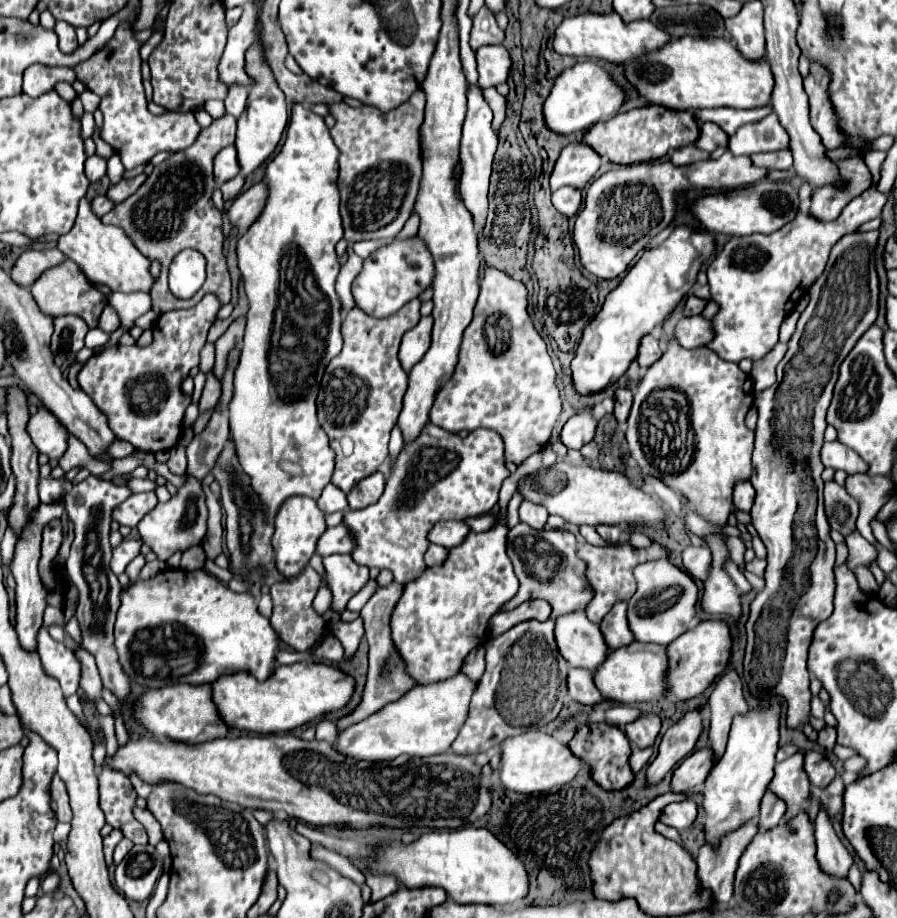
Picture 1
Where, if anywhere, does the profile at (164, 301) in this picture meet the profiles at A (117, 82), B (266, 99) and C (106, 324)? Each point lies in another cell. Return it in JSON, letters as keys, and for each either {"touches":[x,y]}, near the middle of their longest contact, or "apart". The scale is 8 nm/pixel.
{"A":{"touches":[190,145]},"B":{"touches":[235,132]},"C":"apart"}

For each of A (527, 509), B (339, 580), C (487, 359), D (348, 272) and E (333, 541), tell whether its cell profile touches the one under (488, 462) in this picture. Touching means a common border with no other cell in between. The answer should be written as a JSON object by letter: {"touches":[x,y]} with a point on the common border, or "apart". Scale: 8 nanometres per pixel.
{"A":"apart","B":{"touches":[358,563]},"C":{"touches":[498,434]},"D":"apart","E":{"touches":[350,534]}}

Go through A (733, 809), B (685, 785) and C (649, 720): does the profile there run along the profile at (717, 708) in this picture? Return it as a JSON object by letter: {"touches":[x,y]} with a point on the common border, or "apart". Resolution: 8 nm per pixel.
{"A":{"touches":[728,735]},"B":{"touches":[712,754]},"C":"apart"}

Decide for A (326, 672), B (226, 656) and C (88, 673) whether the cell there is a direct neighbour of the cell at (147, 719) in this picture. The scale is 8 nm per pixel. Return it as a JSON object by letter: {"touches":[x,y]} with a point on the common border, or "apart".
{"A":{"touches":[219,710]},"B":{"touches":[181,683]},"C":"apart"}

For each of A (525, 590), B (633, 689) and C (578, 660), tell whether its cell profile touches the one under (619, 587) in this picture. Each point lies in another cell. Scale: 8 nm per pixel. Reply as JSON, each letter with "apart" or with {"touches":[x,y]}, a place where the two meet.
{"A":{"touches":[585,575]},"B":"apart","C":{"touches":[590,619]}}

